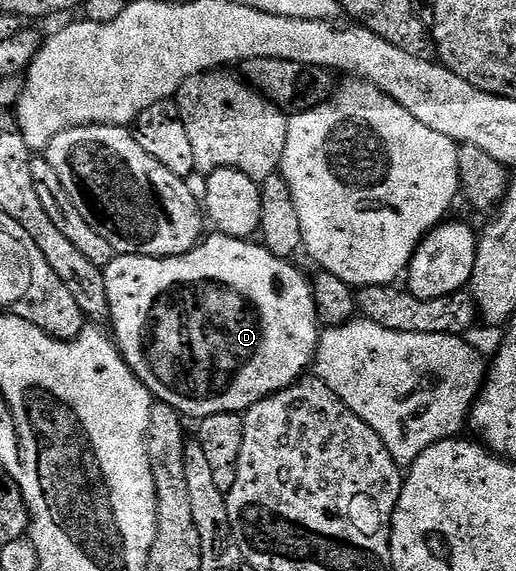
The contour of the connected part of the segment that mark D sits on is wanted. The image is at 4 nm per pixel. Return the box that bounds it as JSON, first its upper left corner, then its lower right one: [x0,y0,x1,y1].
[103,233,322,420]

